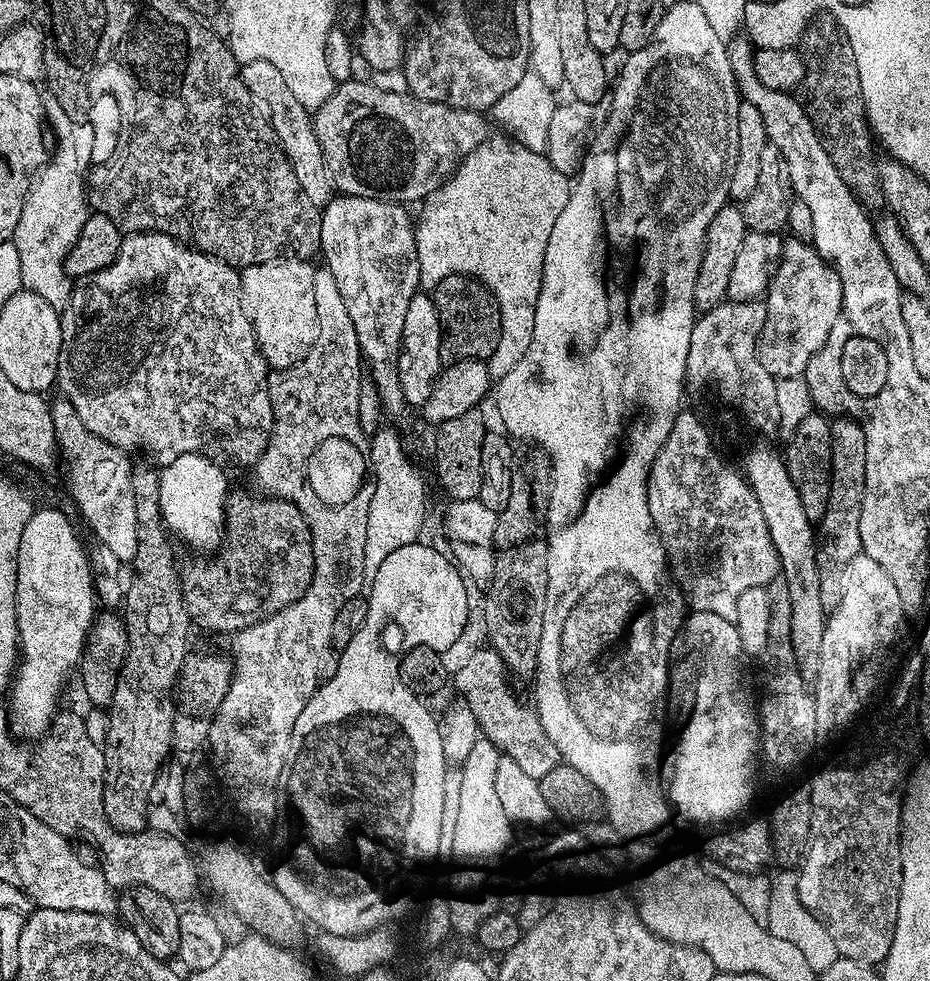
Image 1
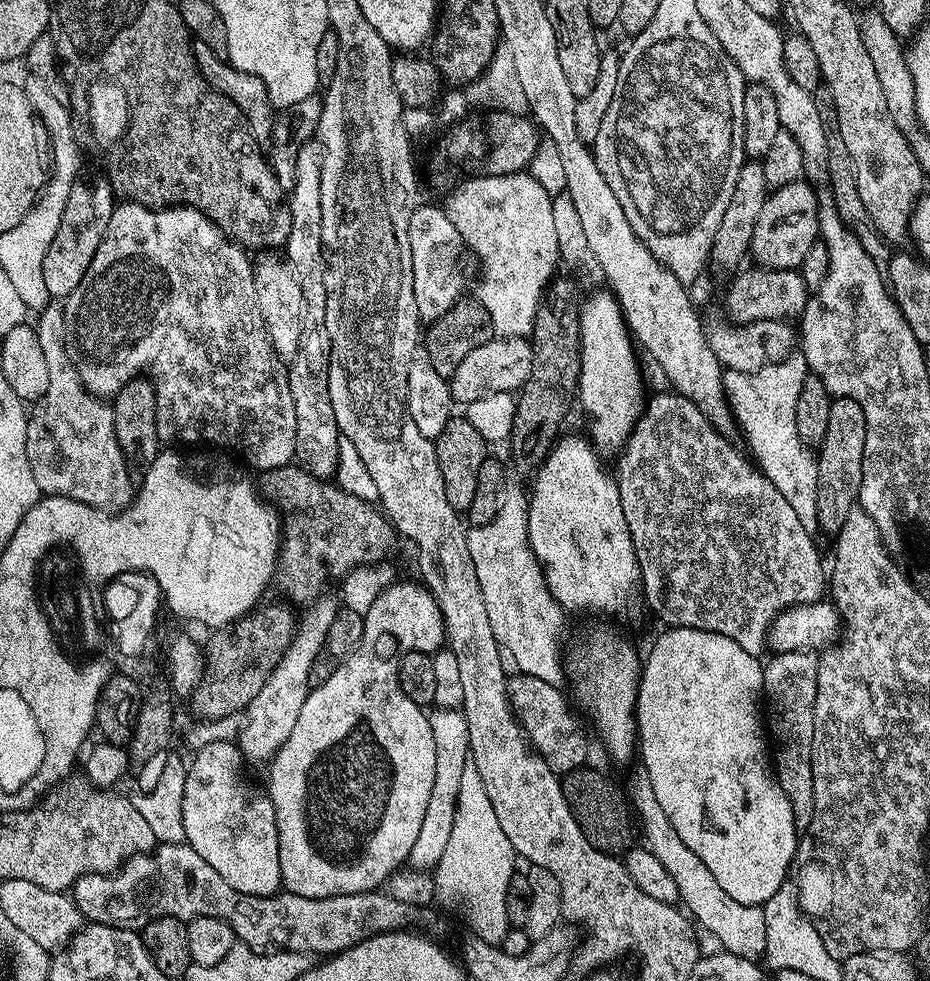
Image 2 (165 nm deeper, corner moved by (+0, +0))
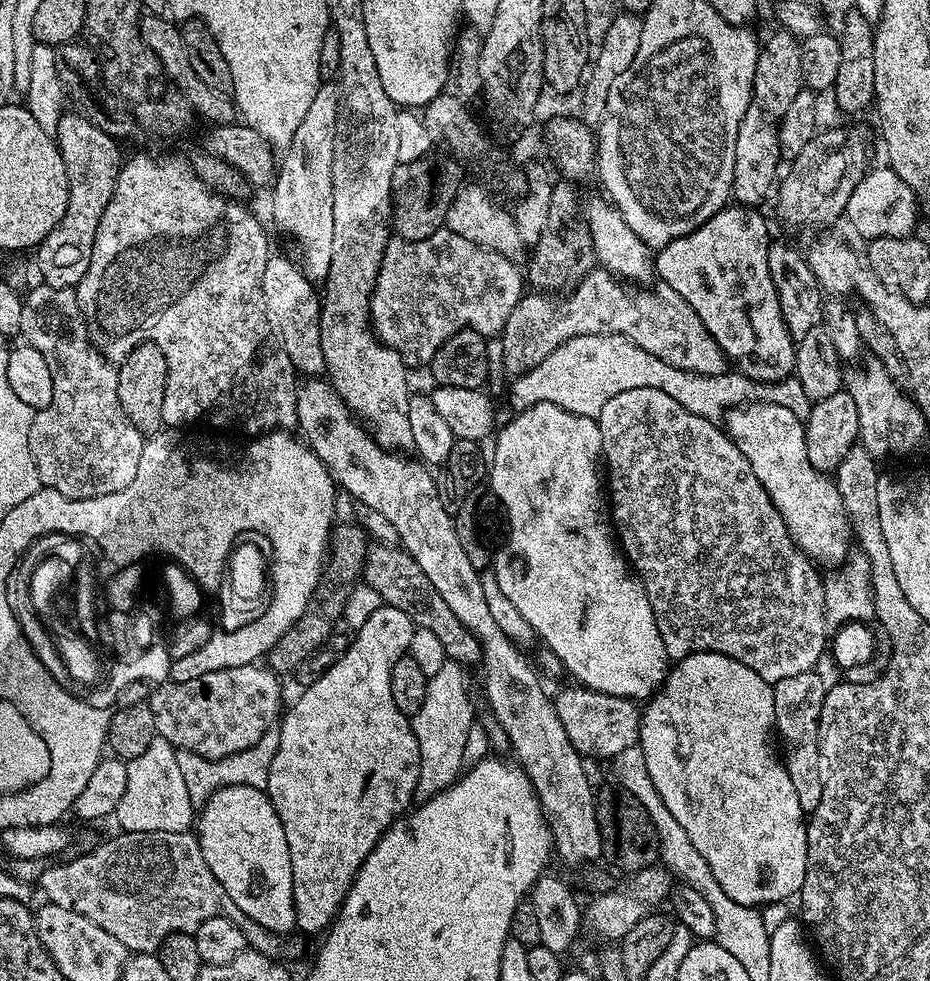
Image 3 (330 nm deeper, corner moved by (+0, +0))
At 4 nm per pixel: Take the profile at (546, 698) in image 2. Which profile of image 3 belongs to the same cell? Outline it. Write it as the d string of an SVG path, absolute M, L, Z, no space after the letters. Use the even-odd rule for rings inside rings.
M583 686L564 688L555 694L554 703L558 719L566 730L569 742L584 758L608 756L615 758L622 750L637 747L640 739L642 708L635 699L614 697Z

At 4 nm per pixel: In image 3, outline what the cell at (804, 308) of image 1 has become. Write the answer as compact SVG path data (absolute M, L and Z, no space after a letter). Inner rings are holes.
M597 266L567 294L521 296L518 306L510 310L510 318L506 318L501 335L506 372L519 374L530 370L538 366L542 358L554 354L562 342L582 334L627 336L642 346L642 350L654 354L654 358L662 358L662 362L670 366L678 366L678 370L697 372L703 376L721 376L726 371L728 357L682 294L674 294L674 290L664 288L661 293L636 290L632 296L631 290L625 281Z

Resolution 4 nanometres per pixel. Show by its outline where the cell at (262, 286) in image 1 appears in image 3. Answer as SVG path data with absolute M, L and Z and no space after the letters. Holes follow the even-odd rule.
M269 255L266 274L262 274L264 301L268 315L280 337L280 344L286 350L290 362L297 373L308 378L316 378L324 372L322 342L320 341L321 297L314 289L313 281L304 274L304 269L295 259L288 256Z

